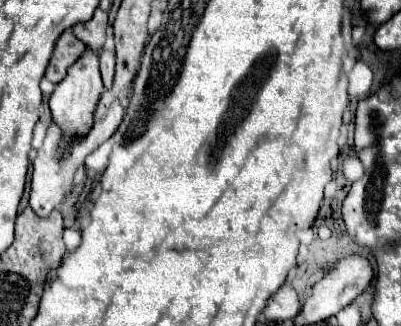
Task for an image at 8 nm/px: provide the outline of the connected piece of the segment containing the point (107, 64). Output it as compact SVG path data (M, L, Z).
M100 50L100 72L102 72L104 86L110 88L112 78L114 78L114 52Z

